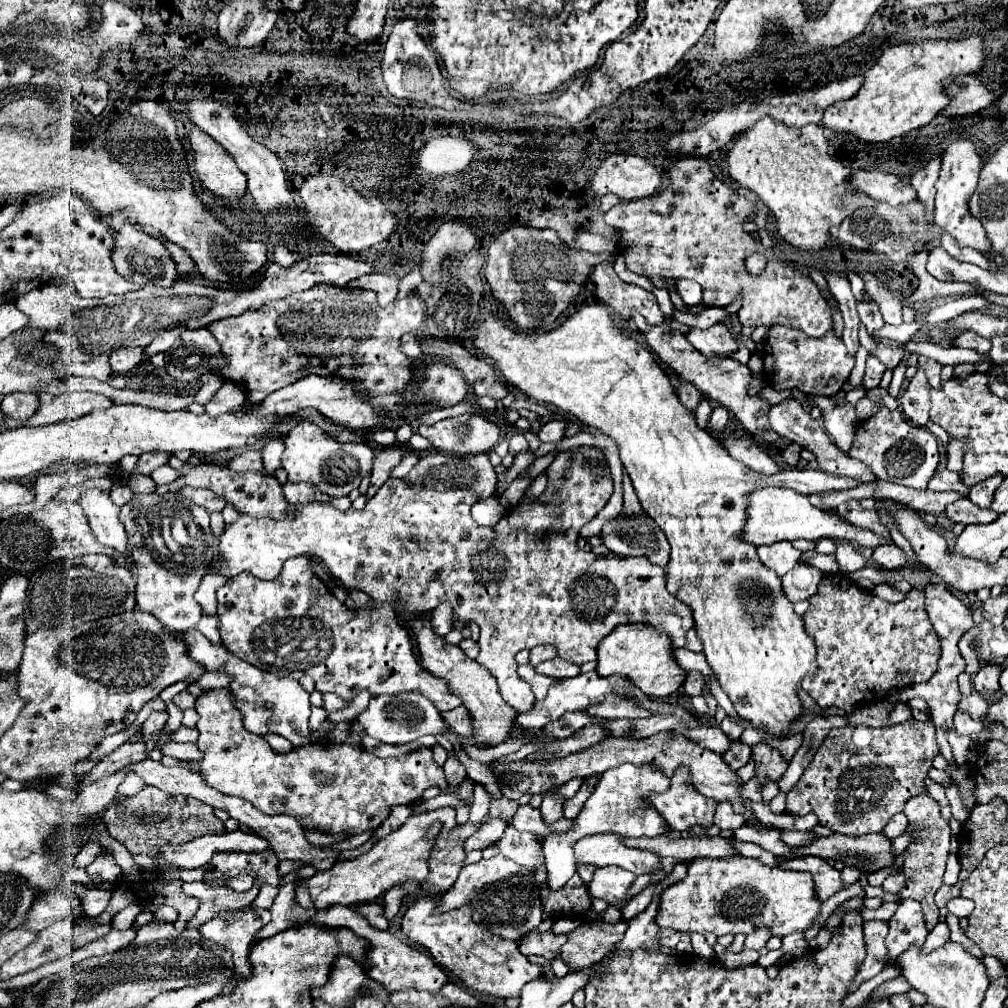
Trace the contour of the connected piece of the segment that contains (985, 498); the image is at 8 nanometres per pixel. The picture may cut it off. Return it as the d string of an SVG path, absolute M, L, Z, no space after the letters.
M995 474L995 476L991 476L991 478L987 478L987 480L971 486L969 488L969 498L977 506L981 506L981 508L989 508L991 506L991 500L993 500L993 492L1001 484L1001 480L1003 480L1001 474Z

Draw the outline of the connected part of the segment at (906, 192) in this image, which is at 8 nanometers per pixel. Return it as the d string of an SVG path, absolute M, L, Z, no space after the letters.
M855 170L847 180L847 186L855 192L865 192L875 200L883 200L891 206L907 204L917 198L913 186L905 186L897 176L883 174L879 170Z

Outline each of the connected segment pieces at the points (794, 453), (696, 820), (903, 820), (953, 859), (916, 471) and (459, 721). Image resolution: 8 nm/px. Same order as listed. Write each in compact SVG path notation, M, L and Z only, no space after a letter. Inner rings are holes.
M789 444L785 450L783 450L783 462L785 464L789 464L789 466L797 466L797 460L799 460L799 452L801 452L803 448L799 448L797 444Z
M679 766L671 778L671 786L667 792L651 792L645 802L653 806L669 828L683 832L695 824L703 828L713 822L713 812L717 802L707 798L691 786L691 774L687 774L687 766Z
M899 812L899 814L895 814L895 818L891 818L891 822L885 826L885 830L883 830L883 834L887 836L887 838L897 838L897 836L901 836L903 832L905 832L905 828L907 828L907 816L903 814L903 812Z
M950 853L946 863L946 871L943 876L944 884L954 885L958 881L960 869L961 866L958 855Z
M883 408L879 414L857 424L849 456L867 464L869 470L881 480L925 490L929 478L939 464L939 444L929 430L913 424L909 418L905 418L901 410L891 412Z
M459 706L451 712L443 712L443 720L447 722L447 726L457 732L459 736L463 738L471 738L475 728L473 728L473 722L471 722L471 712L465 708L465 706Z

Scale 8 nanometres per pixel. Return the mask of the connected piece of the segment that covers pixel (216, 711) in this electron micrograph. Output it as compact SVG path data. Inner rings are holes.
M215 688L215 690L203 692L197 698L195 710L199 714L197 744L199 744L199 750L203 750L205 754L203 760L199 760L197 764L201 766L201 774L205 782L223 794L241 796L243 800L251 802L263 814L293 816L305 830L317 830L321 834L331 834L331 836L339 836L339 834L359 836L363 832L375 830L389 816L391 806L415 804L421 800L423 790L431 786L439 788L443 794L451 794L463 800L473 796L475 784L471 782L471 778L465 776L461 784L451 786L445 778L443 766L439 766L433 760L431 748L419 748L399 758L377 758L377 756L367 754L361 748L359 736L363 734L363 728L359 724L351 724L351 730L349 730L351 736L343 744L337 744L333 740L321 740L321 744L311 742L303 748L295 748L289 754L275 754L271 746L263 740L263 736L251 734L249 730L243 728L243 716L239 716L239 710L233 706L233 698L227 688Z

